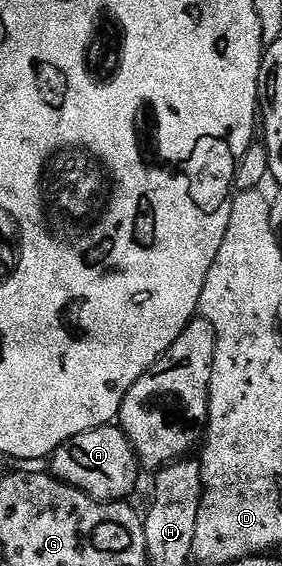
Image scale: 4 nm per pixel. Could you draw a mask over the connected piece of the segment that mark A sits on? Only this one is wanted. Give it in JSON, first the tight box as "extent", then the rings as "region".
{"extent":[49,424,141,501],"region":[[[118,424],[102,425],[93,431],[85,431],[66,441],[49,458],[49,472],[58,481],[79,489],[98,501],[121,501],[130,498],[139,481],[141,466],[135,449]]]}

